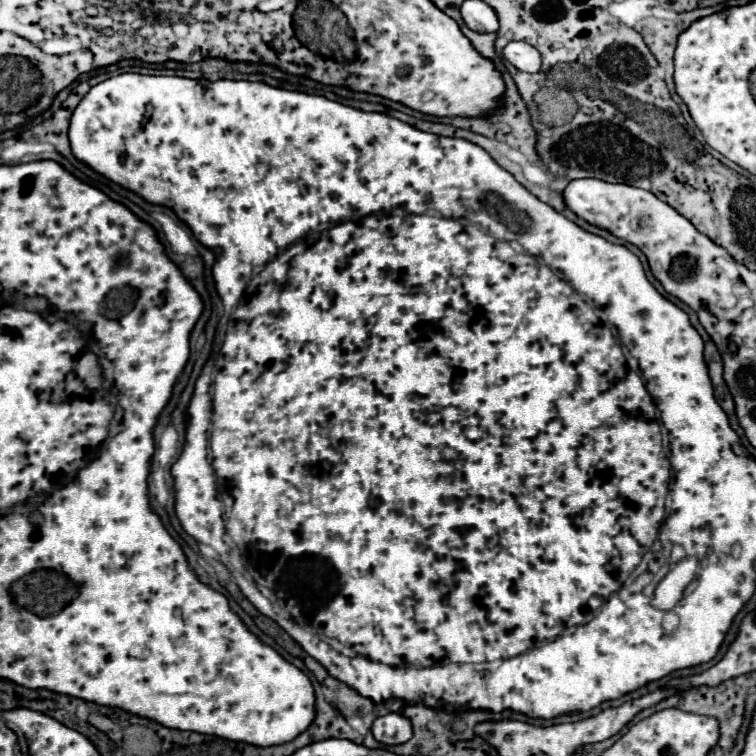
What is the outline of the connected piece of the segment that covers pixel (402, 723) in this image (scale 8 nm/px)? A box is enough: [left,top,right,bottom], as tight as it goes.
[372,712,412,746]

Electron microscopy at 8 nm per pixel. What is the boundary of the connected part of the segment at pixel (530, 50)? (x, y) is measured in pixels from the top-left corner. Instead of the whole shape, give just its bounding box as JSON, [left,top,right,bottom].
[502,42,540,72]

